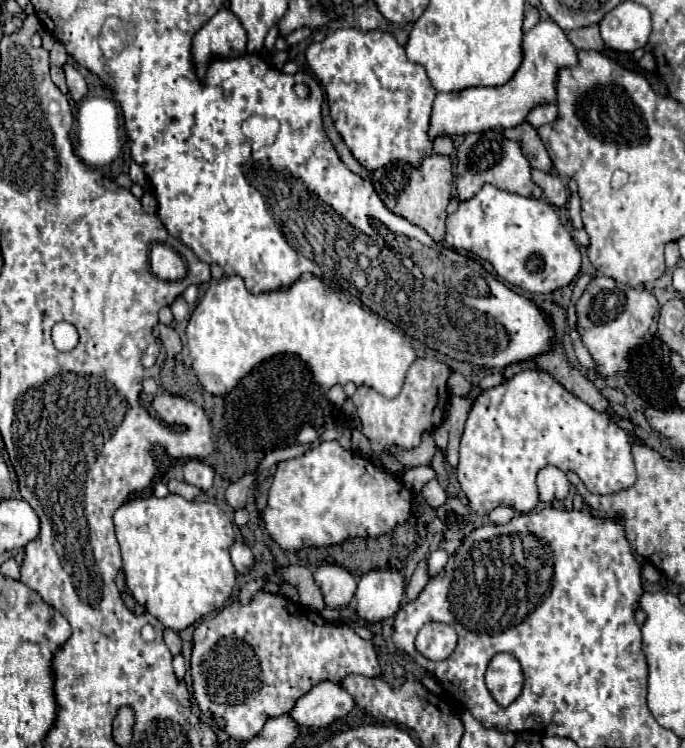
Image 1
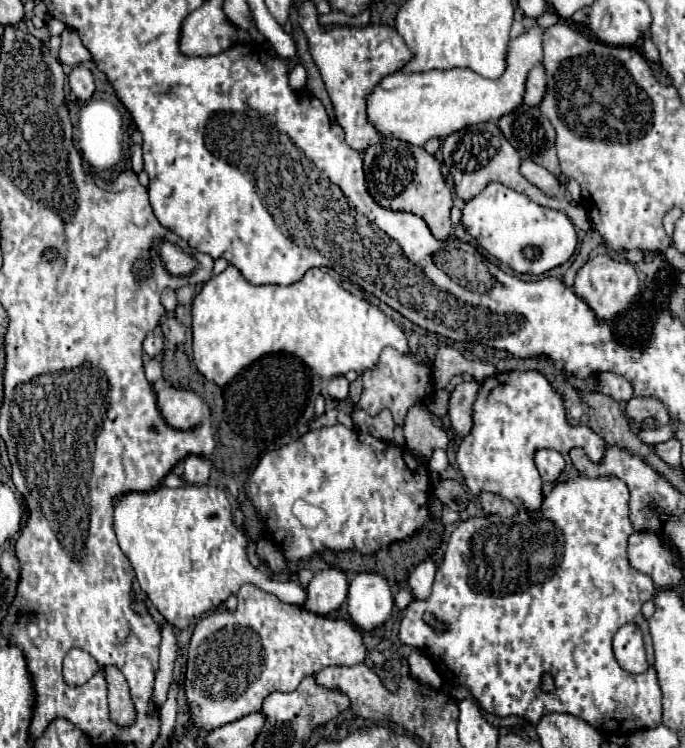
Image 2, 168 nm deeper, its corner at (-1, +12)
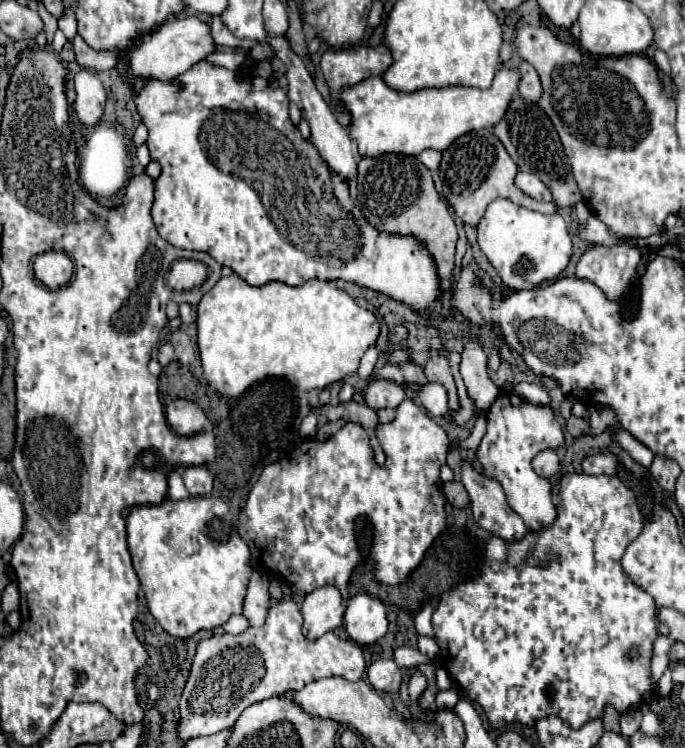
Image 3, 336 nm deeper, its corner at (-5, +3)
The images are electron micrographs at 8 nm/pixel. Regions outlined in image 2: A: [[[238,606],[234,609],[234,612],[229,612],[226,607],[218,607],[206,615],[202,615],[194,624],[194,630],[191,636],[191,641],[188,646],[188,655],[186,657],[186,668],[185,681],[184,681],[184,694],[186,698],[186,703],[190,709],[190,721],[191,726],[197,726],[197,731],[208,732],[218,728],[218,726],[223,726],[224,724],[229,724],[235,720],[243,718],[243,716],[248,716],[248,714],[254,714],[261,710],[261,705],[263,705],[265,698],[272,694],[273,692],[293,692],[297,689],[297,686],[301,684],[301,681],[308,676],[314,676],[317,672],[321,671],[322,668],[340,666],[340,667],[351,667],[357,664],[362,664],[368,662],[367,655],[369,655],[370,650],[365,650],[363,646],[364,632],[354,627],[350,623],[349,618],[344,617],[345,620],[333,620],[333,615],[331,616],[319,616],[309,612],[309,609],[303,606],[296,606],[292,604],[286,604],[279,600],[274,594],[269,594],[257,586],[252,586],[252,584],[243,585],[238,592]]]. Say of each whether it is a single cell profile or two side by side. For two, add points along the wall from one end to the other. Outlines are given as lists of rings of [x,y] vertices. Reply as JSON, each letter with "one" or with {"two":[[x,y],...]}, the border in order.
{"A":"one"}

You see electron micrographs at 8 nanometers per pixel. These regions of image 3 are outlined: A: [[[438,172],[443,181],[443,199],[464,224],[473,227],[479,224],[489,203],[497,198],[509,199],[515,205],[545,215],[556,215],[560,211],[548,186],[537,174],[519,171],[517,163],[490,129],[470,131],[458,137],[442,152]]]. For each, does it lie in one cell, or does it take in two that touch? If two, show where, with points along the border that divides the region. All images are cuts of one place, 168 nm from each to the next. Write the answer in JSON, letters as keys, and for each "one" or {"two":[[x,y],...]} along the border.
{"A":{"two":[[518,170],[514,181],[519,188],[536,200],[552,202]]}}

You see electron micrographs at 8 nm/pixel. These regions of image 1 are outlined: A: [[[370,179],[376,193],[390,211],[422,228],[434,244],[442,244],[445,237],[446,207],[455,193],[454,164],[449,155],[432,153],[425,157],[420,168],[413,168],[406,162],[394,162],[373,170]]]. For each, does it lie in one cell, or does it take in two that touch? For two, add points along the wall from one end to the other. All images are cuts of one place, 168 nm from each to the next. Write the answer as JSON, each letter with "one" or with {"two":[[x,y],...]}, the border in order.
{"A":"one"}

